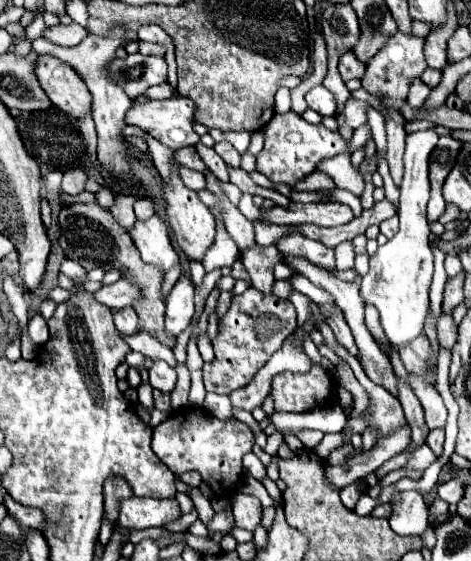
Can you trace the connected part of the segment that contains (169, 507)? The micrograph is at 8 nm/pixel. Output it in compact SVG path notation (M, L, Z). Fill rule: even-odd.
M132 496L120 504L118 524L128 530L146 530L156 526L166 526L182 516L176 498L156 500L156 498L138 498Z

